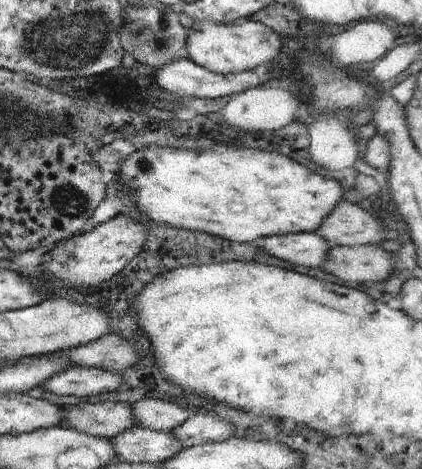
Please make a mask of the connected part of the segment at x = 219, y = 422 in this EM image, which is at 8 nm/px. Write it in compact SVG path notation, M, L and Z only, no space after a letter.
M192 411L186 421L174 428L172 433L182 444L182 448L202 445L208 442L225 442L235 437L234 420L223 420L213 413Z

